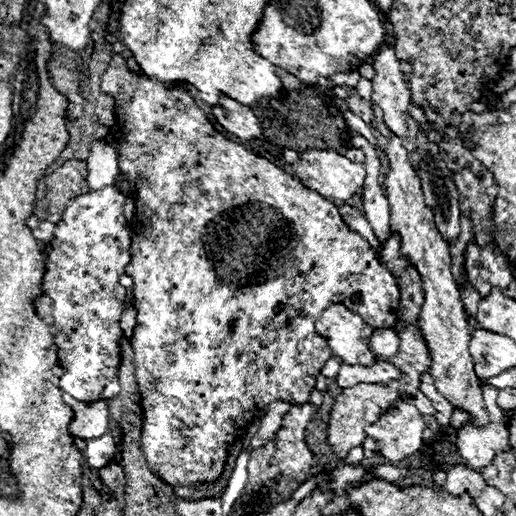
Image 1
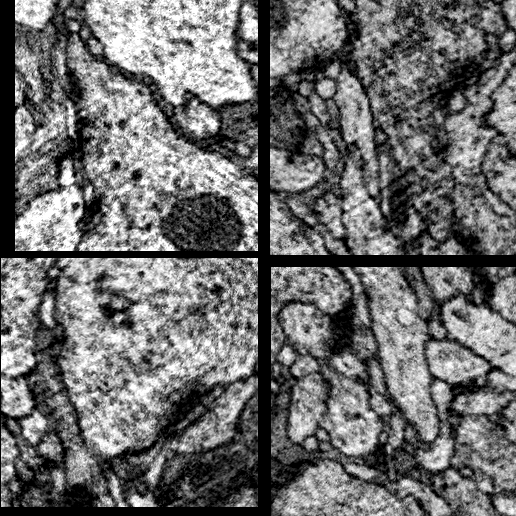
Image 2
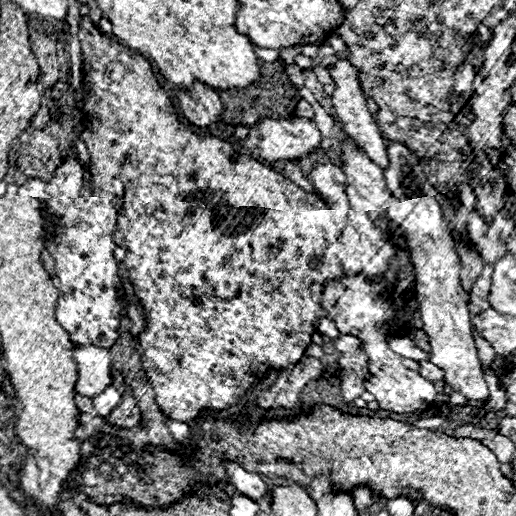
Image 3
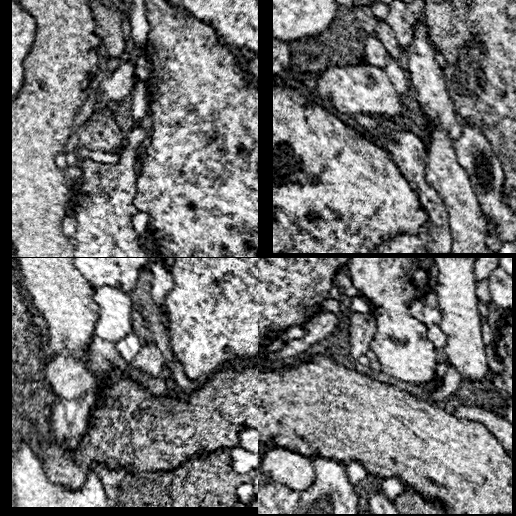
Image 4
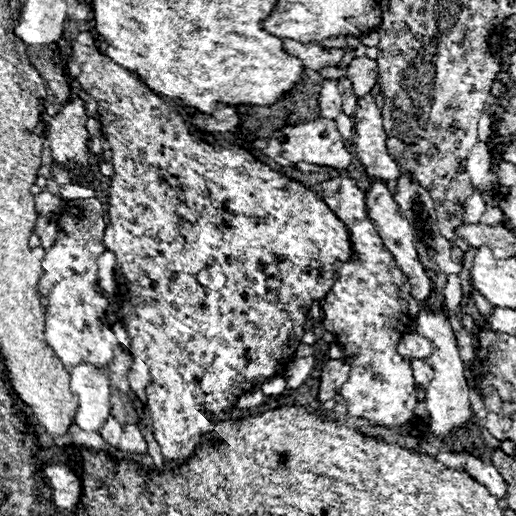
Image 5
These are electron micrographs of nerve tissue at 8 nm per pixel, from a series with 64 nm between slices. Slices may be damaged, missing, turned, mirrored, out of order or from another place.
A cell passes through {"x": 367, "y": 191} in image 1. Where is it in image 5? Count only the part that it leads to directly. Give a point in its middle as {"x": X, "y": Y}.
{"x": 369, "y": 310}

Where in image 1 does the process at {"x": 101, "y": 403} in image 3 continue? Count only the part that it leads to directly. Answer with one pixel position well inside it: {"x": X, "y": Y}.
{"x": 100, "y": 453}

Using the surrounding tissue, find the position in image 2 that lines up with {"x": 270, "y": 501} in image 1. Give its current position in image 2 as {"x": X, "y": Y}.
{"x": 200, "y": 485}

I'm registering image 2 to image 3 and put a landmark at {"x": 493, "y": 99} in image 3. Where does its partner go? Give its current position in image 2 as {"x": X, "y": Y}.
{"x": 484, "y": 128}

